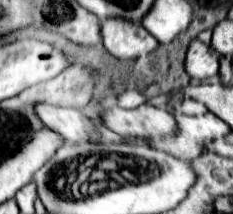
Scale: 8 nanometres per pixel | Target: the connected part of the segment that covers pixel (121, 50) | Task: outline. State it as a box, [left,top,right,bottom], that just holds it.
[102,17,158,59]

